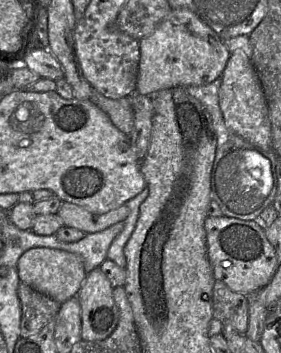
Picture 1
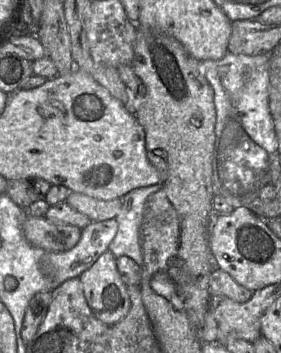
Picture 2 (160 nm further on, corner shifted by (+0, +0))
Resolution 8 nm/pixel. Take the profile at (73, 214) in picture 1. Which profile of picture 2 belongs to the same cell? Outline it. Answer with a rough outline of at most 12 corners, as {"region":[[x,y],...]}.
{"region":[[79,192],[66,203],[93,222],[115,218],[122,199],[101,200]]}

